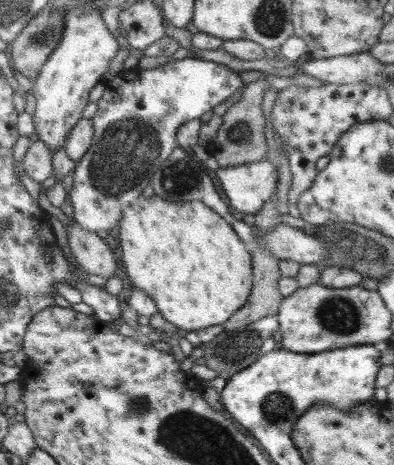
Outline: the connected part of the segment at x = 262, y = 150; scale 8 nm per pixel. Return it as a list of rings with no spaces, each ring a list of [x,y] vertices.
[[[264,78],[244,85],[239,101],[232,104],[222,115],[223,124],[216,134],[215,140],[205,146],[209,156],[217,160],[220,168],[251,164],[266,159],[268,145],[264,135],[266,123],[261,103],[265,91],[270,87],[272,85]]]

